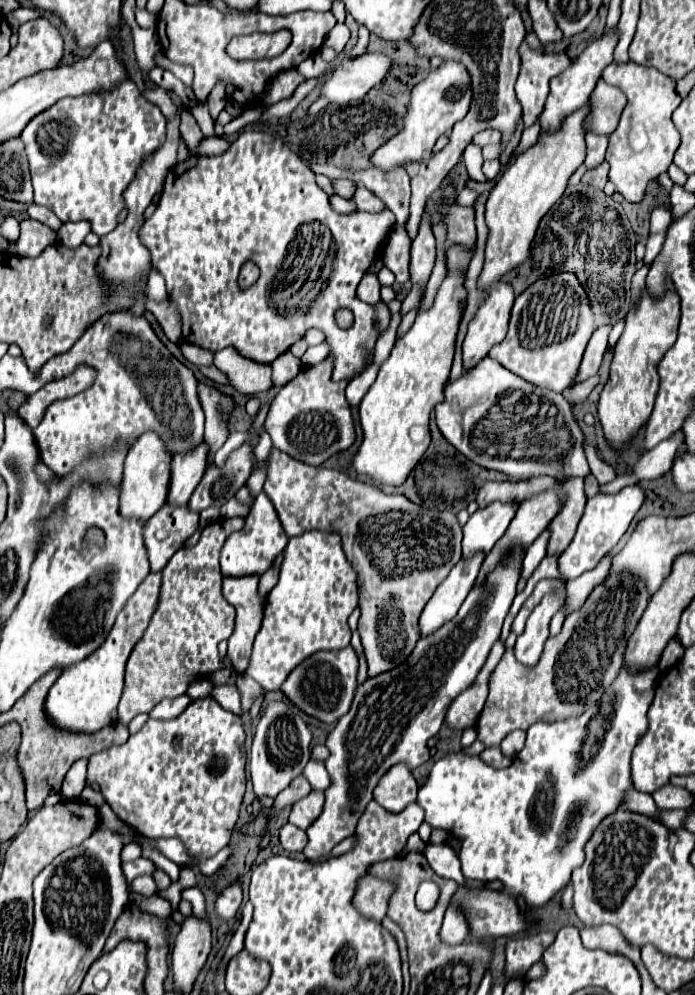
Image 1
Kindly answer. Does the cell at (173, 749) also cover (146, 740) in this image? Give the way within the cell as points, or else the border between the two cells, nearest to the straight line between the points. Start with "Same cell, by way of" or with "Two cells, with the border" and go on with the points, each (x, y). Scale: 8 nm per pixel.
Same cell, by way of (160, 748)

